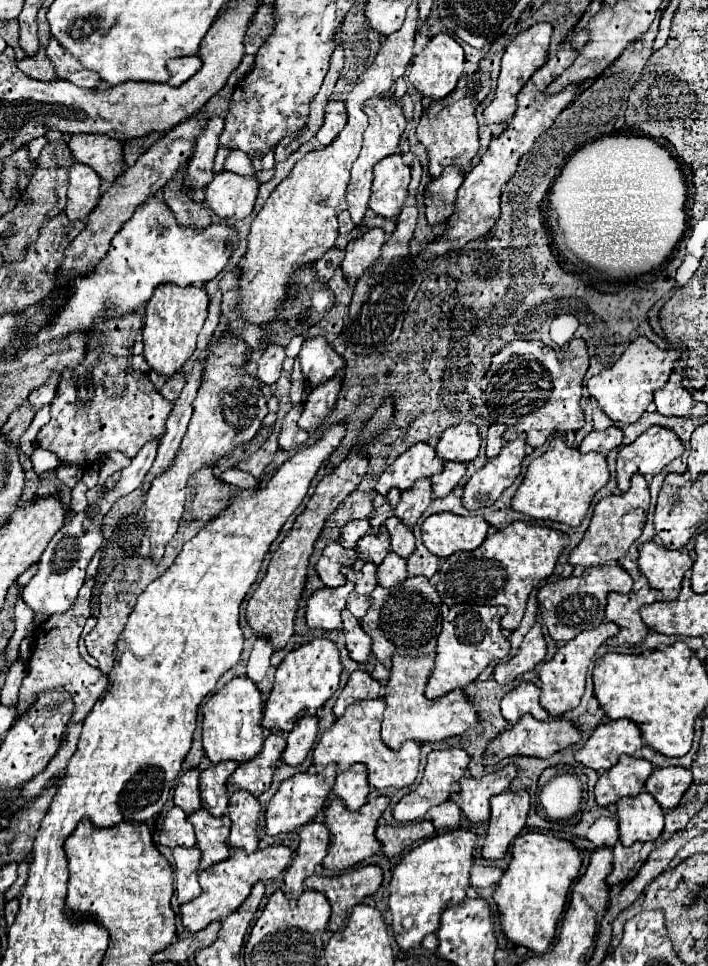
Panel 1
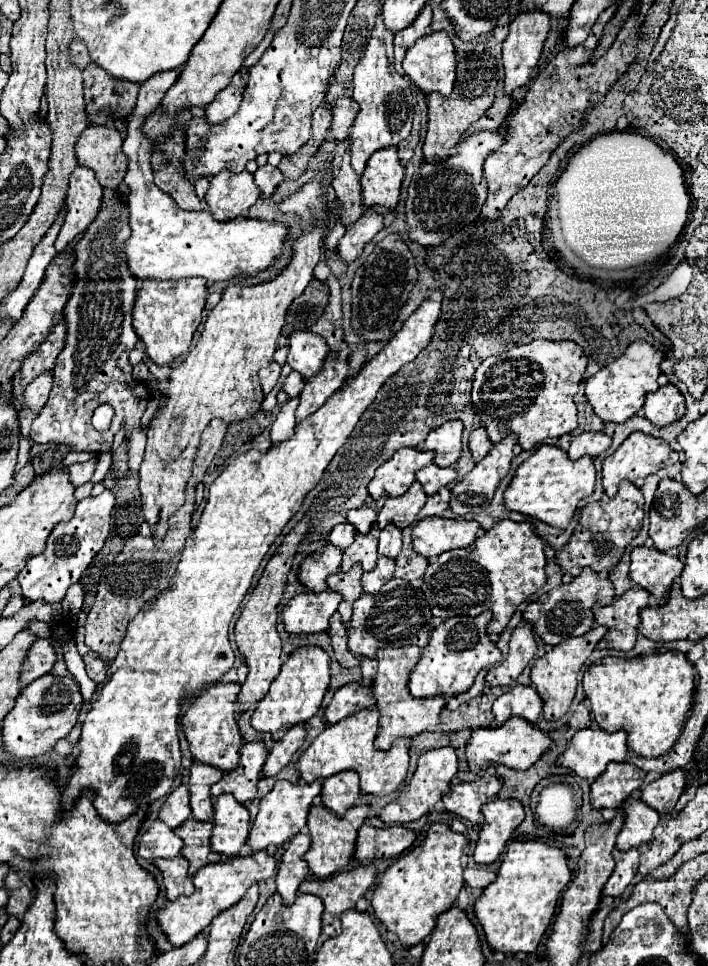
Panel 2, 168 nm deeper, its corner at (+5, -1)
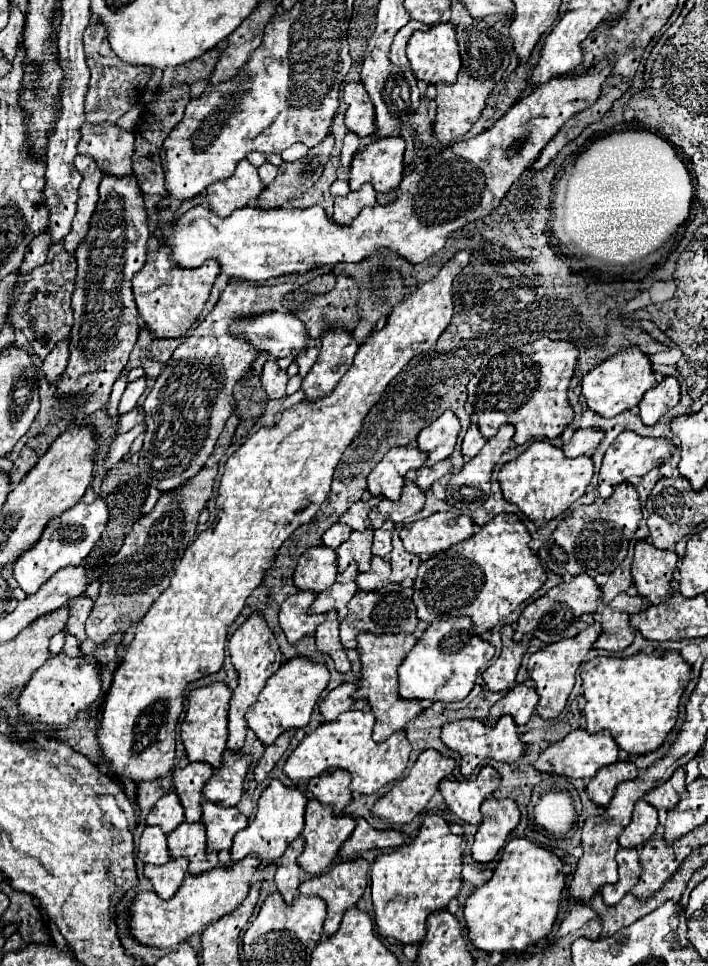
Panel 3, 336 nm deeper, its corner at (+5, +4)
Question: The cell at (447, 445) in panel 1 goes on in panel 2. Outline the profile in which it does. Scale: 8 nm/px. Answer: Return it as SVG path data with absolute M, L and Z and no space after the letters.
M446 421L444 425L432 429L424 441L424 449L434 451L434 463L438 467L450 467L460 459L462 453L462 421Z

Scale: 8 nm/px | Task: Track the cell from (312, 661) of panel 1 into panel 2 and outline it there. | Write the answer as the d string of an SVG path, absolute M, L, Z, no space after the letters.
M300 647L290 659L282 665L280 675L272 681L270 691L262 701L258 701L256 711L252 713L252 727L262 733L270 733L274 741L284 737L284 733L294 727L306 723L322 705L324 693L330 685L330 657L320 647Z

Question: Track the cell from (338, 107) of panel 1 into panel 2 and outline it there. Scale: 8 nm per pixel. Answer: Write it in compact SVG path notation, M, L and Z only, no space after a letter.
M350 97L338 99L338 103L332 111L332 129L330 129L332 135L336 137L336 141L346 141L350 137L350 127L352 127L352 121L356 119L358 111L360 111L360 107Z

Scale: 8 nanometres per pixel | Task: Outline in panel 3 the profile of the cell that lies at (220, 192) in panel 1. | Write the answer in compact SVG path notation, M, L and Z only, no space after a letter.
M242 160L230 178L218 180L206 188L206 200L210 210L214 210L220 218L228 218L234 210L244 208L250 200L258 198L262 190L264 184L258 170L248 160Z

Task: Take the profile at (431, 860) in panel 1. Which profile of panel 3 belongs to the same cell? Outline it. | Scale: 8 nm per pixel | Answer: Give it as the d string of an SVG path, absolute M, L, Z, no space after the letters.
M428 814L418 836L394 852L380 854L372 866L374 920L382 936L392 936L402 944L418 944L426 936L426 918L446 908L462 886L462 836L450 832L444 818Z

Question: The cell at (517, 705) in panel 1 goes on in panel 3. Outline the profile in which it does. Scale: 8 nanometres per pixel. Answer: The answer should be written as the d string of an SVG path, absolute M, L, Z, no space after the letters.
M516 684L514 688L510 688L506 692L504 698L500 698L492 708L490 708L490 724L496 724L500 716L510 714L514 718L516 724L526 724L532 714L534 708L538 704L538 694L534 688L526 686L526 684Z

